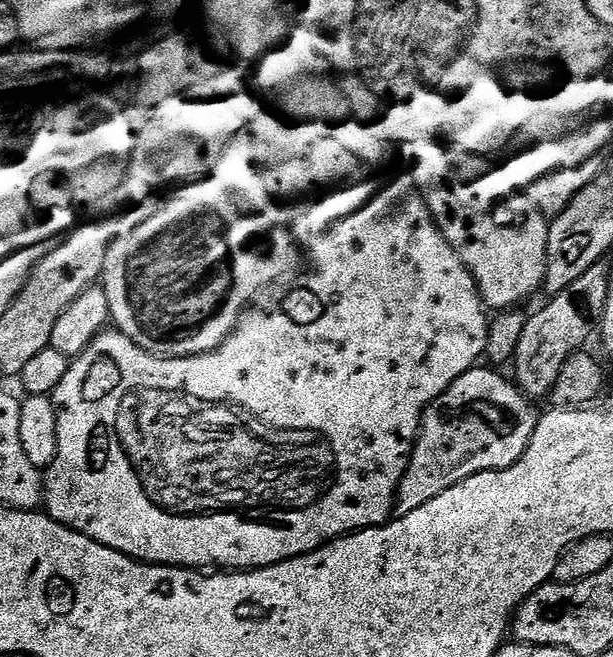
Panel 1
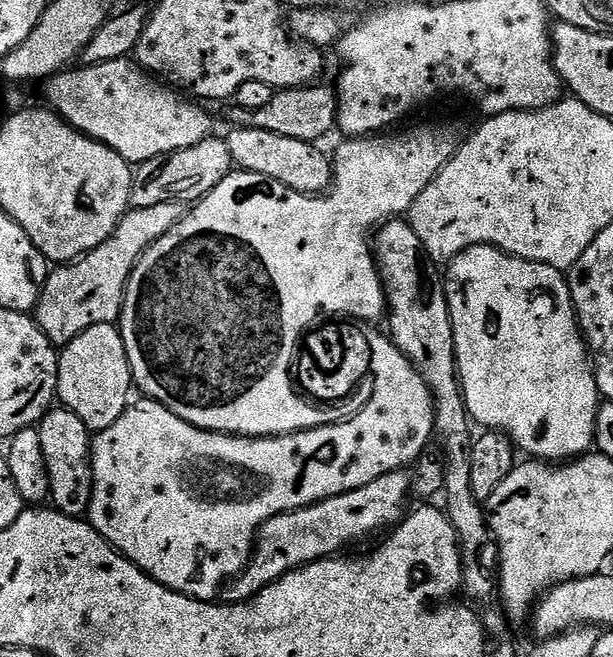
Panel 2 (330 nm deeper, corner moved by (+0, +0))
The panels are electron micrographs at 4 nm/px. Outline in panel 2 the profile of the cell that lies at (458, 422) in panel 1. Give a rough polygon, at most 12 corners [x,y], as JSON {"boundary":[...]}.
{"boundary":[[404,472],[271,516],[223,589],[243,604],[405,515]]}

